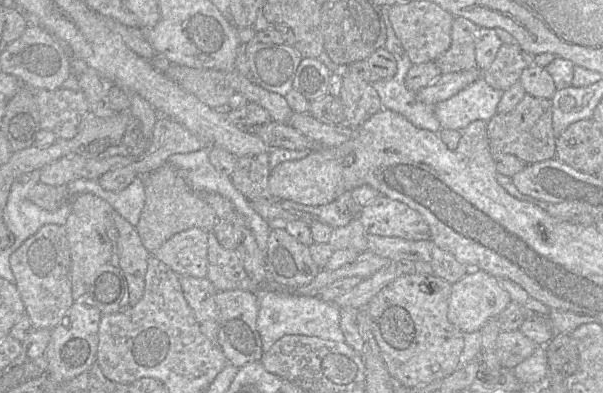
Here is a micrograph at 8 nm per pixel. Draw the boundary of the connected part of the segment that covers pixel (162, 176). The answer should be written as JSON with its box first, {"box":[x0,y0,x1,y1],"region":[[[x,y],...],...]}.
{"box":[135,162,218,254],"region":[[[167,162],[158,169],[141,175],[145,186],[145,205],[135,228],[150,254],[176,233],[194,227],[213,233],[218,222],[214,209],[188,184],[177,169]]]}

